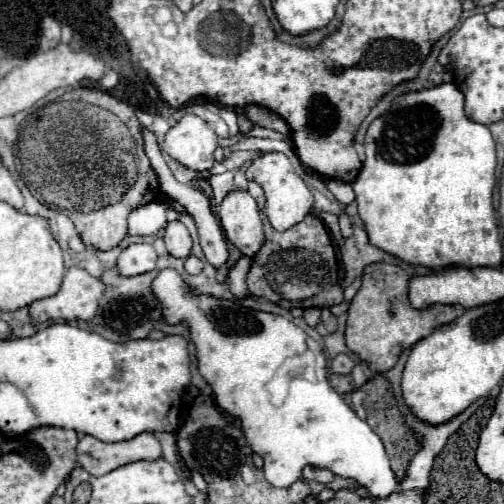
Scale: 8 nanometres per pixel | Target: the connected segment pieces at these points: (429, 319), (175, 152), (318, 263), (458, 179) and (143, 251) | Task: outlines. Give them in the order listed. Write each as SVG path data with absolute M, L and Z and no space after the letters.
M368 264L362 272L362 286L350 302L348 324L346 324L346 346L350 352L358 354L360 360L368 364L374 372L386 372L396 362L402 350L416 344L420 338L432 334L436 326L452 322L466 312L462 306L452 304L432 304L428 308L412 308L408 300L410 274L398 264Z
M186 114L168 130L162 148L182 166L194 172L204 172L214 166L218 136L202 118Z
M248 182L246 190L258 202L258 208L262 212L262 222L264 222L264 234L266 234L264 246L252 258L252 266L246 278L248 292L256 298L266 298L274 304L278 304L280 300L286 300L294 306L316 306L316 308L330 308L334 304L340 304L344 296L338 284L336 252L324 222L318 216L308 214L294 228L286 232L278 232L266 220L264 204L260 200L260 186L256 182Z
M454 82L396 98L390 112L370 124L364 148L366 160L352 186L356 192L358 214L372 246L408 264L432 270L450 266L498 268L502 264L502 242L492 204L496 184L494 140L488 126L466 116L464 94Z
M130 244L122 250L116 262L120 276L138 276L156 268L156 252L150 244Z

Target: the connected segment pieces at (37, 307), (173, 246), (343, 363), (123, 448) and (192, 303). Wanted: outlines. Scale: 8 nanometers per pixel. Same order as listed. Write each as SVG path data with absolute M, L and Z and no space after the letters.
M68 268L56 296L42 298L30 304L32 322L46 320L92 320L96 306L104 294L104 284L82 268Z
M176 220L176 222L166 224L164 242L166 242L168 254L172 254L174 258L188 258L190 256L192 238L190 238L190 232L186 230L186 226L182 222Z
M338 354L332 362L330 362L330 370L336 374L350 374L354 368L354 360L348 358L348 354Z
M142 432L136 438L124 442L100 442L94 436L82 436L76 448L78 464L92 476L108 474L128 462L152 460L162 456L160 442L150 432Z
M162 270L152 280L152 294L162 306L162 316L166 324L184 322L190 328L190 340L196 346L198 372L212 386L216 406L226 414L240 418L242 432L250 448L264 460L264 476L272 486L290 486L300 480L304 466L326 468L334 476L354 480L358 486L366 488L372 498L388 498L396 492L394 472L390 460L384 452L382 440L372 432L372 428L356 416L356 412L344 402L344 398L328 384L328 368L322 346L312 342L312 380L300 380L296 374L280 374L280 366L286 358L300 356L308 350L308 336L294 322L274 316L268 312L258 312L240 306L236 300L224 300L208 294L194 296L190 286L180 278L176 270Z

